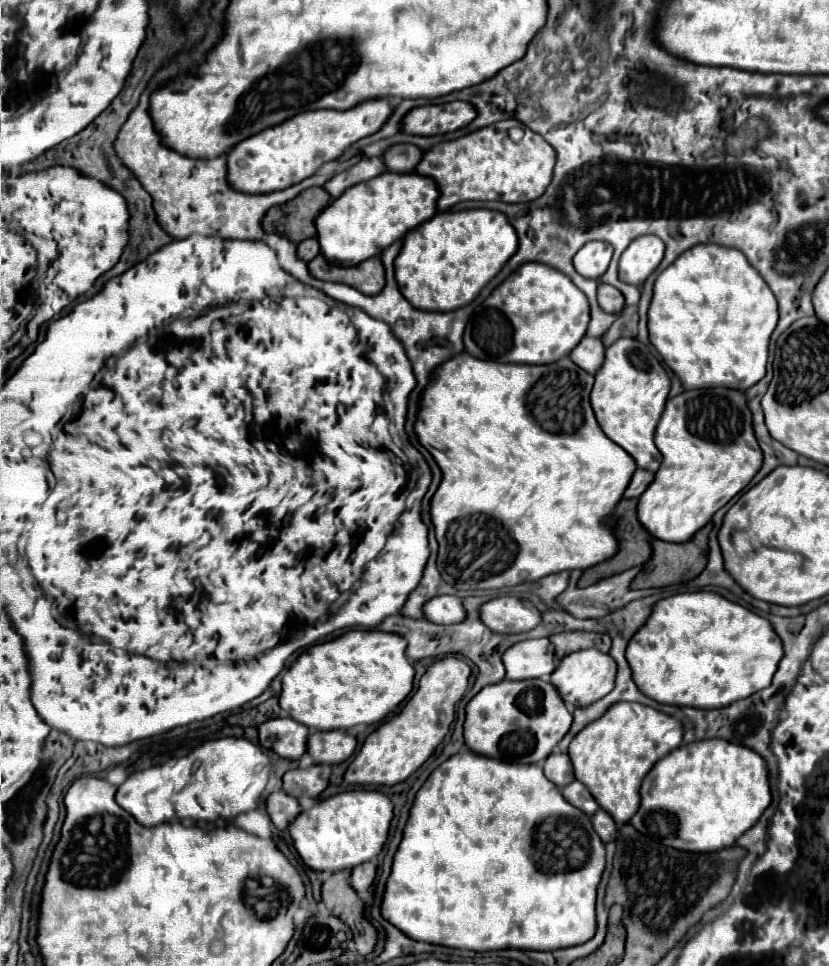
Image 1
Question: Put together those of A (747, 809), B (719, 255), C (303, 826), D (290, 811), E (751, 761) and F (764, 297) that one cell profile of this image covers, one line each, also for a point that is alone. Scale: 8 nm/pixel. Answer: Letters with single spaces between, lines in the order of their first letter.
A E
B F
C
D

